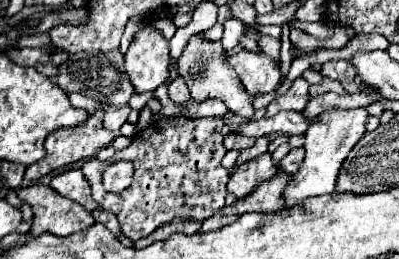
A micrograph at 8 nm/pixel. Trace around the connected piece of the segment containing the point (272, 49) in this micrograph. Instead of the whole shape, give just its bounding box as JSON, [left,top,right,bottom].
[259,36,279,60]

